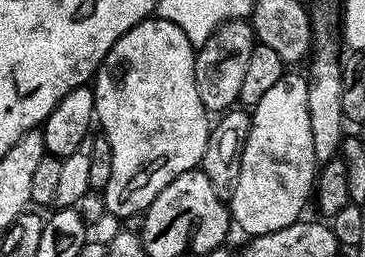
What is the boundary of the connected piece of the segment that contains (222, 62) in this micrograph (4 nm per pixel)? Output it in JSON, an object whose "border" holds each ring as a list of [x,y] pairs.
{"border":[[[237,18],[219,25],[195,51],[196,94],[200,94],[200,102],[204,102],[207,113],[221,114],[238,104],[240,86],[255,43],[254,27],[250,25],[249,19]]]}

